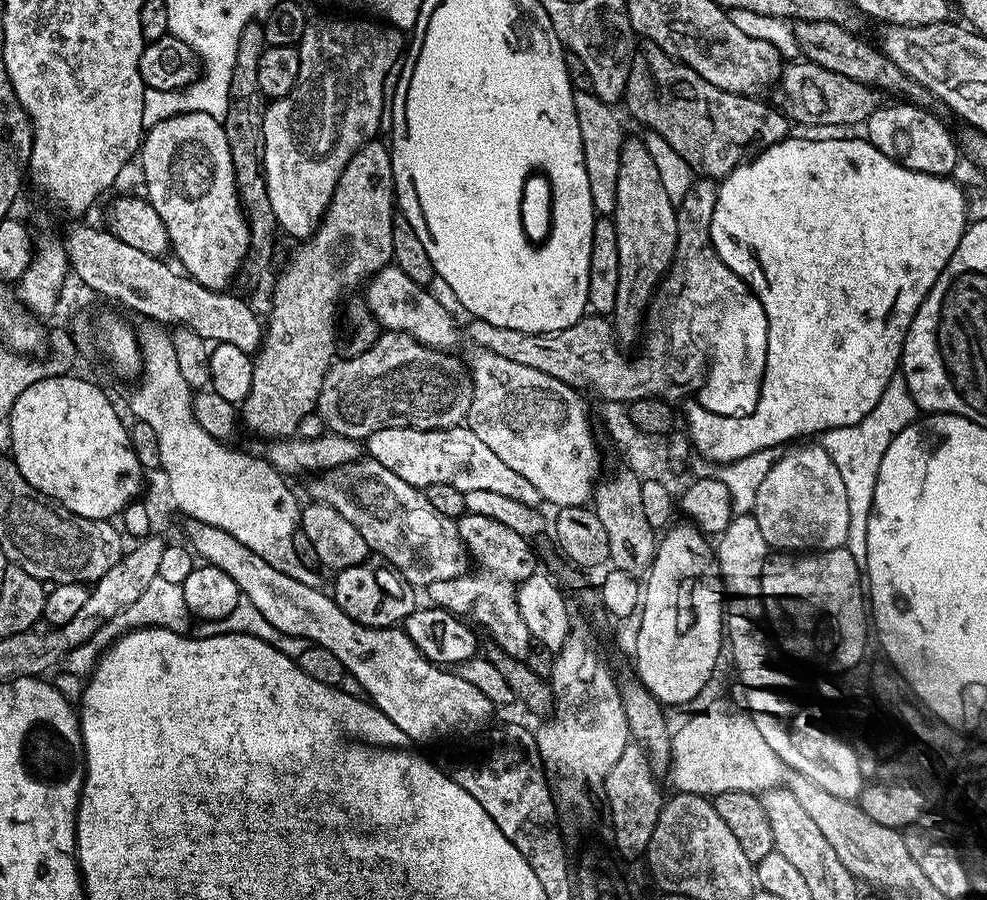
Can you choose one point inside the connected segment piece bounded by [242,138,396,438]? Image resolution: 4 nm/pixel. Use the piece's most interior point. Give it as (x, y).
(353, 241)

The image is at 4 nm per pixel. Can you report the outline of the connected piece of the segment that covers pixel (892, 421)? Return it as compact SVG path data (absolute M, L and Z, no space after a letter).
M898 370L890 378L890 382L886 382L886 390L882 390L882 398L878 398L878 406L874 406L874 410L870 410L870 414L866 414L862 422L854 426L835 428L819 437L818 442L826 450L826 454L830 454L830 462L838 466L838 474L842 474L842 483L846 485L846 503L850 509L850 530L846 534L846 547L850 554L854 554L854 563L858 565L858 570L862 574L866 573L866 526L870 522L870 514L874 506L874 486L878 482L878 466L882 466L882 454L886 454L886 450L890 450L890 442L894 442L894 438L898 438L898 434L906 430L906 426L915 424L917 419L918 409L910 394L910 386L906 386L904 373Z

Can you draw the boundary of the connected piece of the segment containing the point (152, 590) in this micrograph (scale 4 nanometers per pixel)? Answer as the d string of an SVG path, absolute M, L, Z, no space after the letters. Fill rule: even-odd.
M156 576L150 586L139 596L126 610L122 610L114 618L110 618L100 627L90 640L85 644L80 644L77 648L71 648L67 656L63 657L63 671L74 674L81 678L87 677L92 669L96 667L97 660L100 659L105 648L118 636L130 632L134 628L165 628L184 634L193 627L194 617L186 606L186 594L183 593L182 584L166 582L166 578ZM189 627L189 628L188 628Z

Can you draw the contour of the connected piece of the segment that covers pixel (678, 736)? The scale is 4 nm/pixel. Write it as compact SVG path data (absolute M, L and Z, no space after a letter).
M716 700L712 708L694 713L680 729L672 732L671 776L676 792L693 792L699 796L714 798L718 793L730 793L732 790L759 794L779 787L785 781L786 769L778 754L767 745L766 738L759 733L757 724L747 711L731 711L726 701Z

